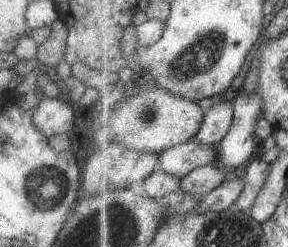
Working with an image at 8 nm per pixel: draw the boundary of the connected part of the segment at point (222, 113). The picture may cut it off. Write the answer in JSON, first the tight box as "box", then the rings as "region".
{"box":[193,100,235,144],"region":[[[232,100],[215,101],[213,107],[206,111],[201,129],[193,140],[204,144],[218,143],[229,133],[234,122],[235,106]]]}

